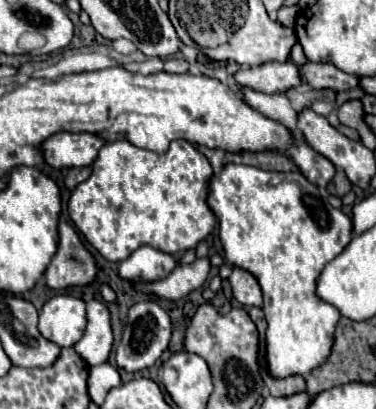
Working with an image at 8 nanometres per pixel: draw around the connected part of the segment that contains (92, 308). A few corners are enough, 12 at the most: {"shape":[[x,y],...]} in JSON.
{"shape":[[86,303],[88,325],[74,349],[92,365],[108,359],[112,329],[108,307]]}

